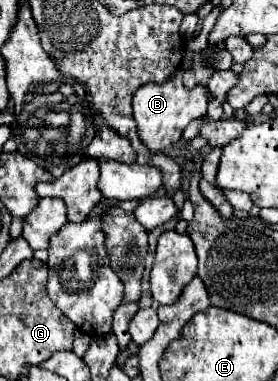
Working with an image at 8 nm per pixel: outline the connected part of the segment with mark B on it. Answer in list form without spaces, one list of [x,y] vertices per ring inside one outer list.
[[[178,69],[174,77],[166,79],[164,83],[146,83],[134,93],[134,121],[138,127],[138,137],[140,141],[152,151],[152,153],[162,153],[168,145],[178,143],[184,127],[200,119],[206,113],[208,105],[208,89],[202,85],[188,89],[182,83],[182,71]]]

